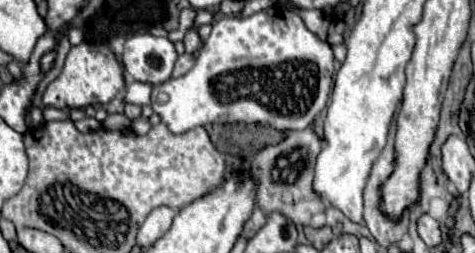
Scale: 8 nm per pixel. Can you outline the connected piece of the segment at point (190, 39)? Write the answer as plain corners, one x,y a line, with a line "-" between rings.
190,29
187,31
183,43
185,46
185,51
190,54
193,54
202,45
201,38
195,29

